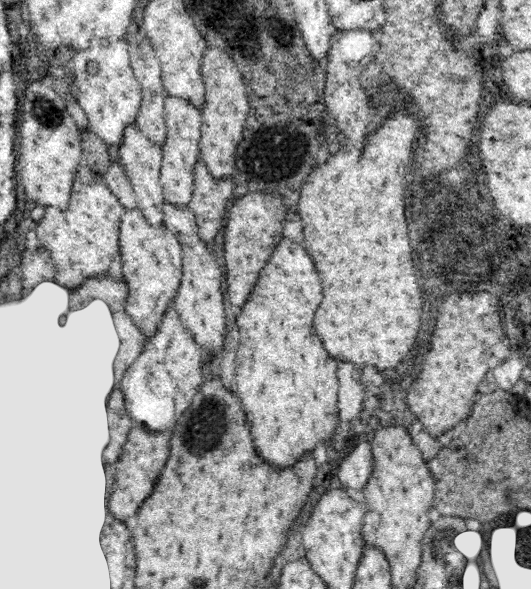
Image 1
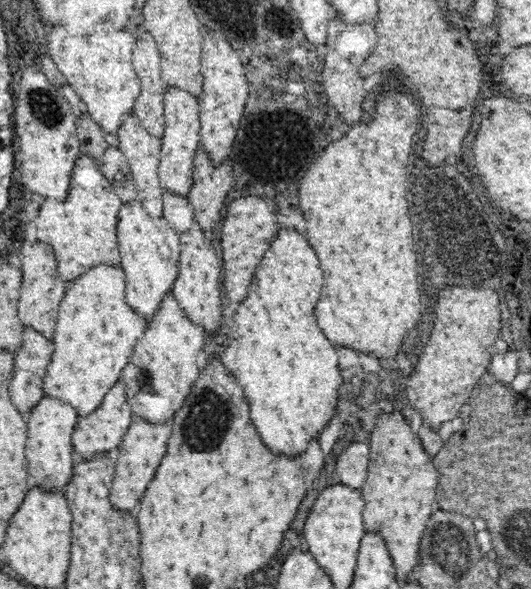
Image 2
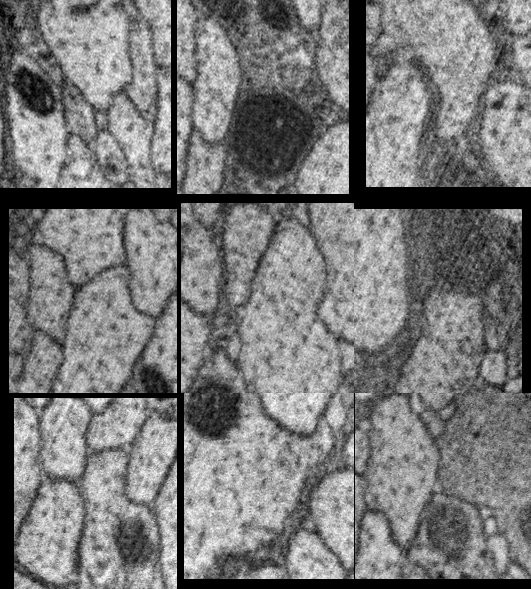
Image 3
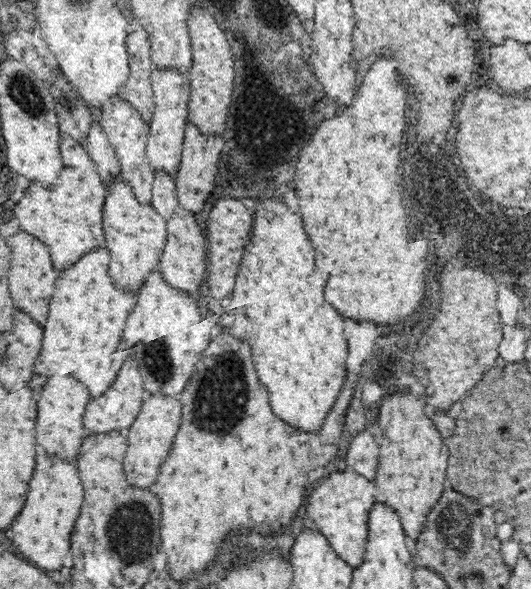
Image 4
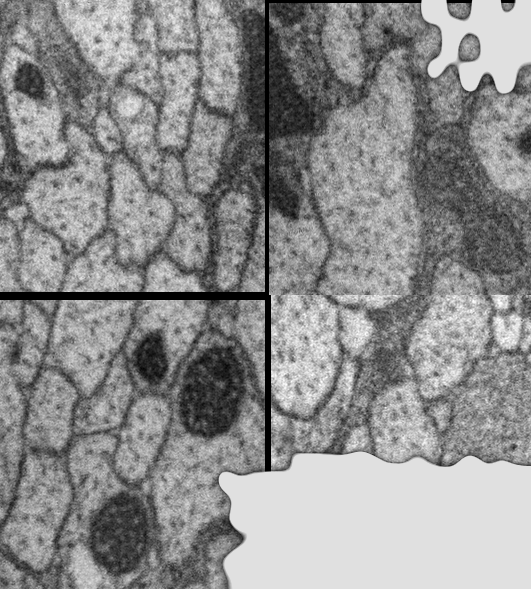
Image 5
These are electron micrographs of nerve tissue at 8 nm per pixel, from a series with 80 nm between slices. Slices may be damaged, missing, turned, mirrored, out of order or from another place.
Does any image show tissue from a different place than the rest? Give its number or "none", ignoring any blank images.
none

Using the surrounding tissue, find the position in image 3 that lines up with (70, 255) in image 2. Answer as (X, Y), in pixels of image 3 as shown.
(79, 267)

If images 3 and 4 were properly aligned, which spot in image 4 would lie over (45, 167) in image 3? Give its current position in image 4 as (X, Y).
(42, 179)

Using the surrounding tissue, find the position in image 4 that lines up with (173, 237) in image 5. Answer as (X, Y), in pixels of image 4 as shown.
(164, 243)

